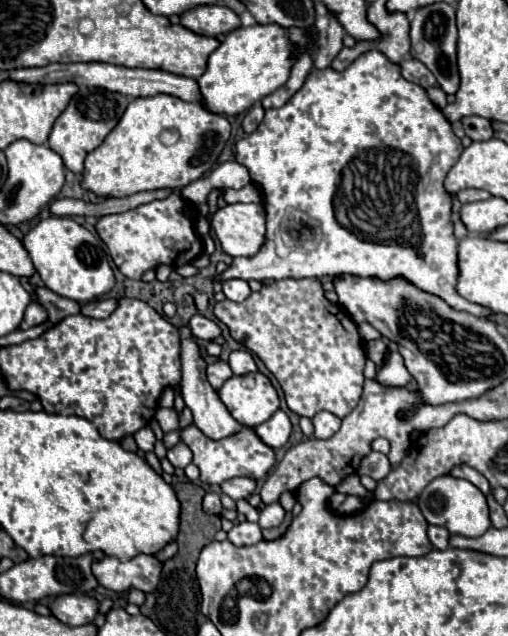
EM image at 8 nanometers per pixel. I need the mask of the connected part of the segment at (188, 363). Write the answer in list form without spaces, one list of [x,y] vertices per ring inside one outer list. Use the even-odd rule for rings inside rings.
[[[185,325],[179,329],[181,335],[181,367],[183,367],[183,379],[181,379],[181,395],[185,405],[191,409],[193,413],[193,423],[209,437],[209,439],[223,439],[225,435],[233,435],[233,431],[239,431],[241,425],[231,417],[231,413],[227,411],[227,407],[223,405],[223,401],[219,399],[217,391],[209,385],[207,381],[207,363],[199,351],[197,339],[193,337],[191,329]]]

